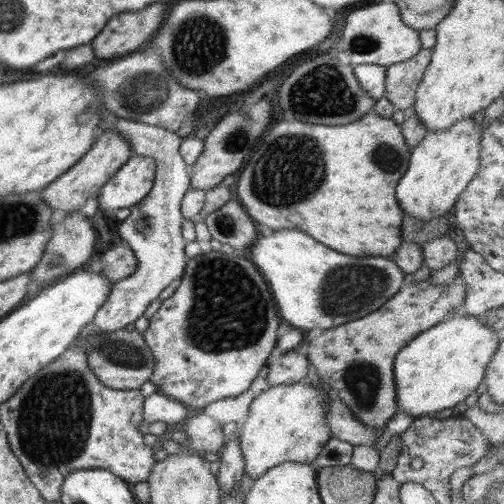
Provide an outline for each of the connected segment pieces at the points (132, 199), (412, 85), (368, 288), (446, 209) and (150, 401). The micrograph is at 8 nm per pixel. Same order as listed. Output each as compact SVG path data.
M132 155L116 175L102 186L97 196L100 208L108 212L134 207L158 181L152 157Z
M422 48L416 56L386 67L385 97L396 109L408 113L414 106L416 89L430 64L432 48Z
M278 230L272 232L272 236L262 236L254 242L252 250L252 262L264 272L262 276L268 280L272 294L278 304L278 313L282 320L286 320L290 326L300 328L306 332L312 328L328 330L335 326L346 324L378 310L388 299L392 298L406 283L405 274L400 267L386 257L380 258L354 258L338 254L336 250L316 242L308 234L300 230Z
M472 117L462 119L446 132L427 133L412 149L406 174L396 186L396 198L408 216L430 221L452 212L462 192L478 173L485 125L476 124Z
M158 392L150 394L143 402L143 422L149 424L166 422L175 428L191 414L185 404Z

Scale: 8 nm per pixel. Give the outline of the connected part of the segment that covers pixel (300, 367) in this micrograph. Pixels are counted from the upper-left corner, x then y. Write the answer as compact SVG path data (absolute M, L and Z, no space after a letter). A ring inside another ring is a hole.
M298 349L288 351L284 356L268 367L270 387L282 384L293 384L308 379L308 368L311 362Z

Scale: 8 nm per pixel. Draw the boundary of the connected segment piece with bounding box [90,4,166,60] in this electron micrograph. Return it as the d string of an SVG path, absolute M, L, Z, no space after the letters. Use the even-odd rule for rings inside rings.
M150 4L140 12L122 12L108 20L102 32L90 42L94 56L104 58L118 58L129 55L142 46L160 22L164 20L166 4Z

